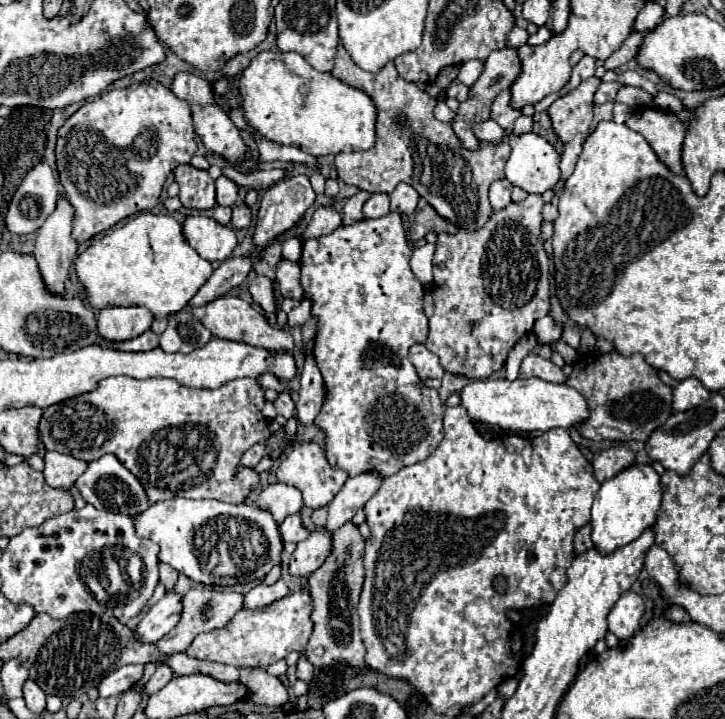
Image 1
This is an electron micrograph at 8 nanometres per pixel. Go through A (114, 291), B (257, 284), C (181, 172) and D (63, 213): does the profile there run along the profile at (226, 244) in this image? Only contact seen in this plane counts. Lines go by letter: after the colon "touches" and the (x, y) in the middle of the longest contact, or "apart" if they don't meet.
A: touches (192, 246)
B: apart
C: touches (197, 212)
D: apart

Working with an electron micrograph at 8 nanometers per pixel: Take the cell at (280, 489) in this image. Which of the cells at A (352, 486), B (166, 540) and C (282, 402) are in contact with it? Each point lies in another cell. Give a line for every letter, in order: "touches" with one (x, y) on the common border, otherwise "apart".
A: apart
B: touches (268, 512)
C: apart

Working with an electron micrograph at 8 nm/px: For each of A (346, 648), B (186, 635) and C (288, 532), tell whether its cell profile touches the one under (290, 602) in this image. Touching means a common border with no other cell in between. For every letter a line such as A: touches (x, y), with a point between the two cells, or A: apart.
A: touches (310, 618)
B: touches (212, 629)
C: apart

